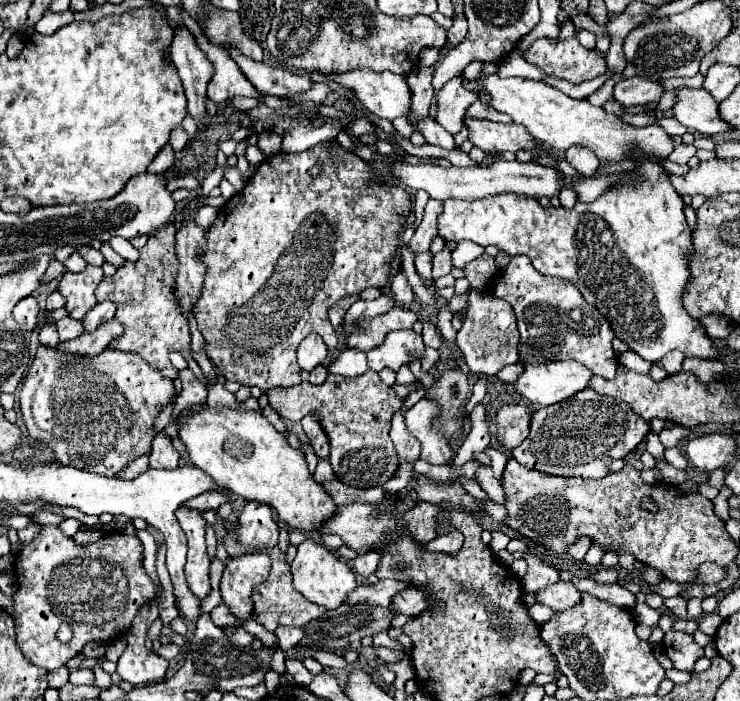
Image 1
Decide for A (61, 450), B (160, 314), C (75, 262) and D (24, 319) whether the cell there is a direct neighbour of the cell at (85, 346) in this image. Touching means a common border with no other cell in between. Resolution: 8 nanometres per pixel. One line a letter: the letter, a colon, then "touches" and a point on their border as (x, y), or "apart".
A: touches (78, 354)
B: touches (121, 333)
C: apart
D: apart

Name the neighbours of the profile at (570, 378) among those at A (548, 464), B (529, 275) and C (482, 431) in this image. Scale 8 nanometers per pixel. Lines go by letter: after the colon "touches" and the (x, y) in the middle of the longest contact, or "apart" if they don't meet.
A: touches (562, 400)
B: touches (562, 360)
C: apart

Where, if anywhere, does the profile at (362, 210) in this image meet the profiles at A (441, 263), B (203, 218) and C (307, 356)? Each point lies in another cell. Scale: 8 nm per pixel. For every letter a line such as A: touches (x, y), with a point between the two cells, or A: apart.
A: apart
B: touches (214, 220)
C: touches (303, 339)

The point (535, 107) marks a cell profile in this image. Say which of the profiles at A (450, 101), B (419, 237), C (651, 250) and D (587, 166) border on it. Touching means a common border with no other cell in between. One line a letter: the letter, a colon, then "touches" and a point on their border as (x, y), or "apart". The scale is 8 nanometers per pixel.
A: touches (468, 88)
B: apart
C: touches (650, 158)
D: touches (587, 148)

